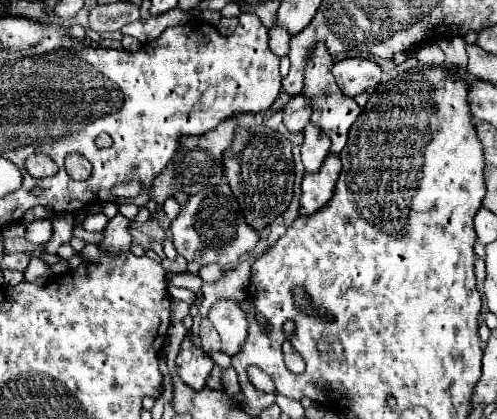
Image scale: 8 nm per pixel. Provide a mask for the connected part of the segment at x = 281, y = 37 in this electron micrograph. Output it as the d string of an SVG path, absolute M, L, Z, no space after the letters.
M273 25L273 27L269 29L269 47L271 47L271 51L273 51L277 57L283 57L283 55L289 53L289 39L291 39L291 35L285 33L285 31L283 31L281 27L277 27L277 25Z

